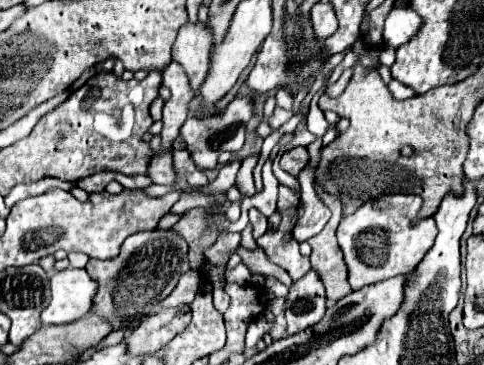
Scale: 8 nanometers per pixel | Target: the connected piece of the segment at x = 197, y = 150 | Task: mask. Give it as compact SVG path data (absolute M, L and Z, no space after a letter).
M234 98L224 112L216 114L214 118L204 118L204 120L196 120L192 116L186 118L186 122L180 128L180 136L186 142L186 150L190 152L194 164L200 170L208 170L208 168L216 168L218 162L216 158L222 152L238 152L242 148L242 136L244 136L244 126L246 122L252 118L252 102L248 98Z

